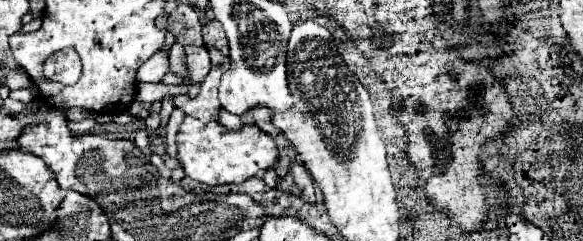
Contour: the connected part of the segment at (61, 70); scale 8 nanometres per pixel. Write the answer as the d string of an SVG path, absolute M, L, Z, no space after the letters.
M65 48L53 58L49 58L49 66L43 70L47 80L61 82L61 84L75 84L81 76L81 60L73 48Z

